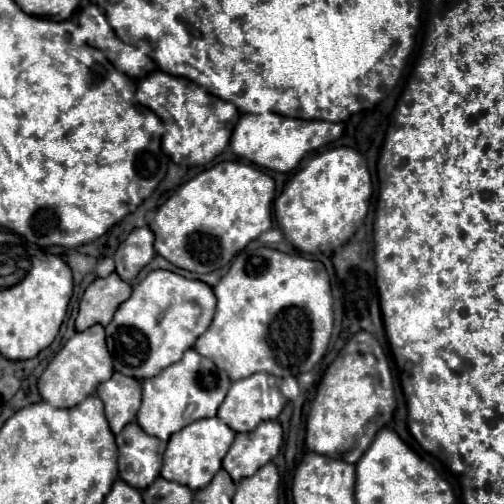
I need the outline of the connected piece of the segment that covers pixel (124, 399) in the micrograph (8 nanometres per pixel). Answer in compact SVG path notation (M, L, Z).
M114 372L114 376L98 386L98 398L104 402L110 430L118 434L126 424L136 420L142 390L136 378Z

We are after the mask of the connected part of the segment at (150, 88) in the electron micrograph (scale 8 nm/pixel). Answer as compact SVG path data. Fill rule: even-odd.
M154 72L138 82L136 98L142 106L154 110L166 126L162 150L176 162L186 166L204 166L212 162L230 142L236 118L240 116L232 102L226 102L206 88L200 88L184 78L174 78L166 72Z

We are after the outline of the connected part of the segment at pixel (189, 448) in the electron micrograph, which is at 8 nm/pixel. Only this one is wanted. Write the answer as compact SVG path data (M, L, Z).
M202 418L192 422L190 426L178 430L178 434L172 434L168 440L168 448L164 452L164 466L160 476L178 484L188 486L190 490L198 490L202 486L208 486L214 474L222 466L222 458L228 452L236 432L230 430L220 418Z

